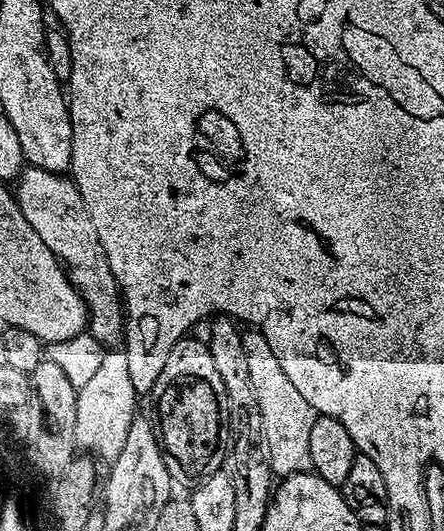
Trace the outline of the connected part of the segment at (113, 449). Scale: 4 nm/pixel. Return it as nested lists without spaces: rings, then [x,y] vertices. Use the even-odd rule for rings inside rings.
[[[105,350],[102,365],[95,371],[91,380],[82,385],[76,392],[76,416],[74,417],[74,437],[77,448],[84,447],[93,456],[108,455],[114,457],[122,453],[122,445],[126,442],[126,433],[130,433],[130,425],[138,414],[136,408],[138,396],[134,385],[130,385],[128,362],[123,350]]]

